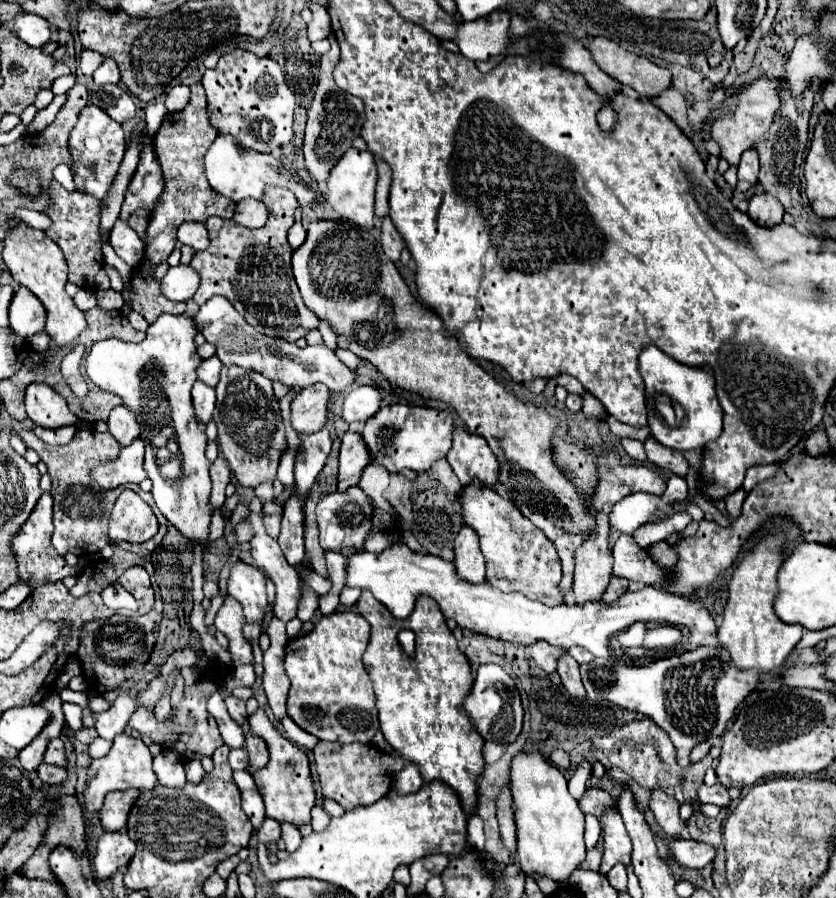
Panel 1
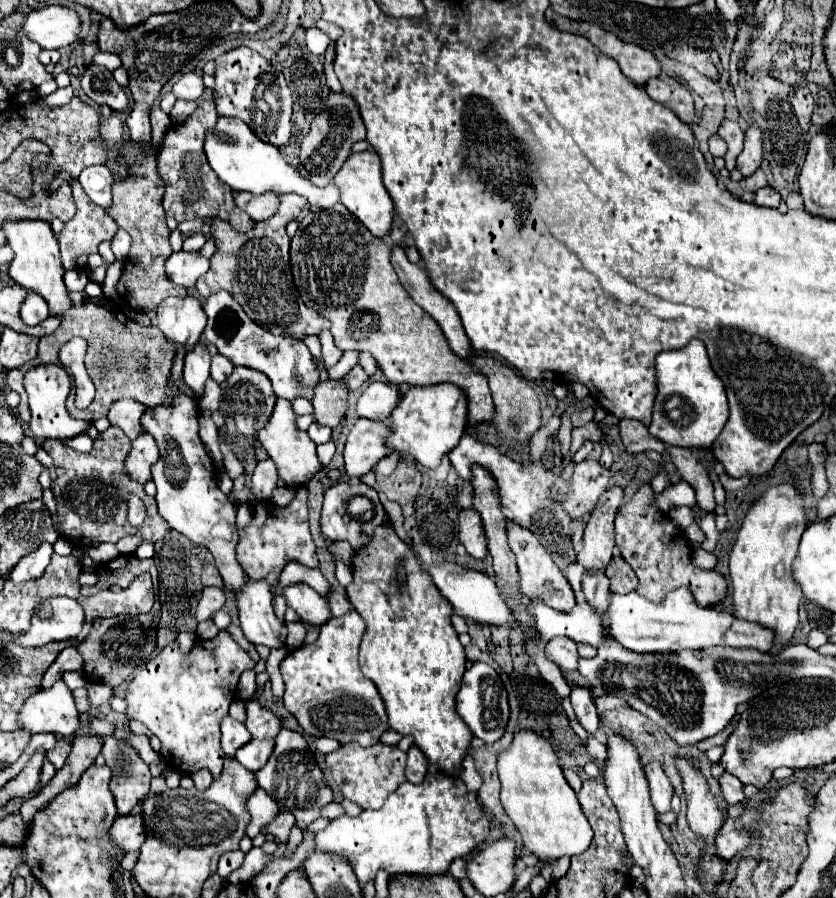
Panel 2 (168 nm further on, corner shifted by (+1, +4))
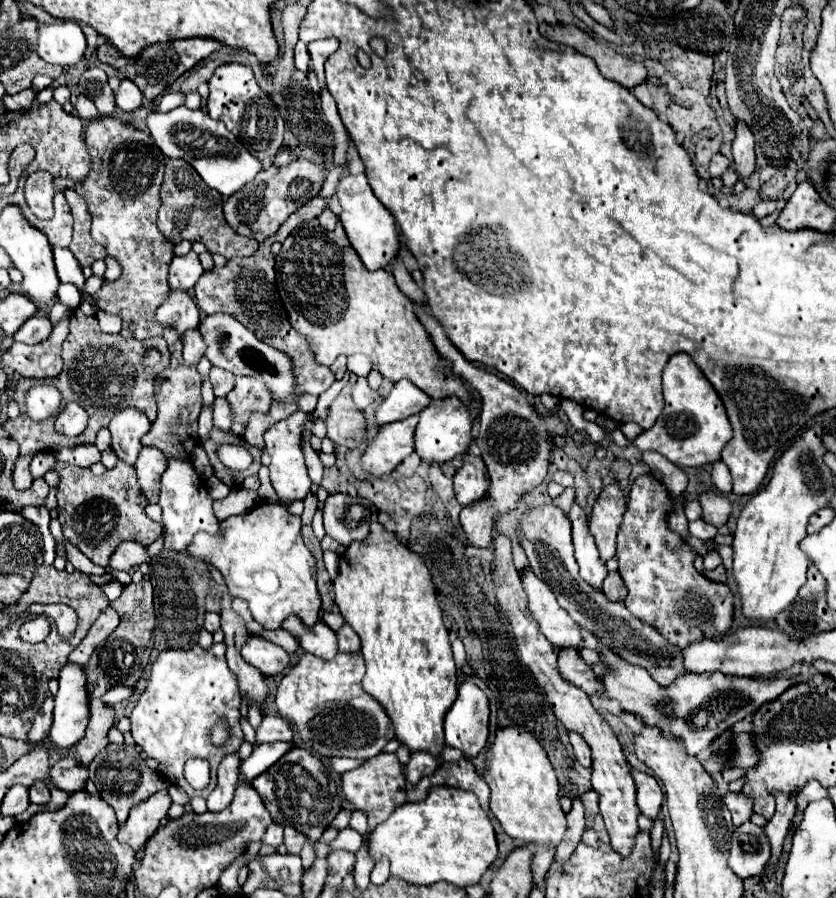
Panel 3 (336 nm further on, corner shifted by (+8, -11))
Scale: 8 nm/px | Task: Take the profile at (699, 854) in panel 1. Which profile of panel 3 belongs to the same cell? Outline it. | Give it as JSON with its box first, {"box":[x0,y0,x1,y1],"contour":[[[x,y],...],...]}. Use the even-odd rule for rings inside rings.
{"box":[730,821,770,879],"contour":[[[746,821],[732,835],[730,867],[740,879],[758,877],[770,859],[770,841],[764,835],[764,827]]]}

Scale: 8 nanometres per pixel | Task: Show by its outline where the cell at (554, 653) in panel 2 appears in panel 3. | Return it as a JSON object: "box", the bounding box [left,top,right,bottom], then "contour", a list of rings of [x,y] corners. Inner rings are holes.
{"box":[558,649,604,695],"contour":[[[560,649],[558,651],[558,667],[560,667],[562,677],[568,683],[580,687],[588,695],[596,695],[596,693],[604,691],[604,687],[600,687],[600,677],[594,675],[592,667],[580,657],[578,651]]]}

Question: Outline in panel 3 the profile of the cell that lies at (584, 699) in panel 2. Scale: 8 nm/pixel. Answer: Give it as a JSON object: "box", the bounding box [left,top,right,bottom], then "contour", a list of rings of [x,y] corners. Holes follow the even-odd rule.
{"box":[570,733,590,767],"contour":[[[570,733],[570,743],[574,747],[574,755],[578,759],[578,763],[582,767],[590,767],[590,747],[584,743],[584,739],[580,735],[574,735]]]}

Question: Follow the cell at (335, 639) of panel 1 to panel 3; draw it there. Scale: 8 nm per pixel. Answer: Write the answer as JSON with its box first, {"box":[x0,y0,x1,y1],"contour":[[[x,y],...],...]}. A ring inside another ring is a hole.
{"box":[278,653,394,757],"contour":[[[304,653],[278,683],[278,711],[320,757],[376,757],[394,737],[394,727],[384,707],[362,689],[362,677],[362,655],[338,653],[332,661],[324,661],[316,655]]]}

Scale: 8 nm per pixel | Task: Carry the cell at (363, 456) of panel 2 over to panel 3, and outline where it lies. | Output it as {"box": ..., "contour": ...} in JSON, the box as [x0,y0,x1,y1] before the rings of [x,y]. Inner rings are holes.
{"box":[362,415,418,477],"contour":[[[418,415],[384,425],[378,437],[368,445],[362,457],[362,467],[378,477],[392,473],[408,455],[414,453],[412,435],[416,429],[416,419]]]}

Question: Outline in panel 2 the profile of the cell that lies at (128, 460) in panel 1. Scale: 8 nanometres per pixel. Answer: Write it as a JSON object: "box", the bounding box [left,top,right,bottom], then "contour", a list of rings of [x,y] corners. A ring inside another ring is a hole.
{"box":[125,434,159,484],"contour":[[[141,434],[137,440],[133,440],[131,452],[125,460],[125,472],[131,480],[145,484],[151,480],[151,464],[159,460],[159,448],[155,440],[149,434]]]}

